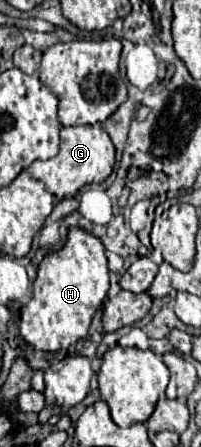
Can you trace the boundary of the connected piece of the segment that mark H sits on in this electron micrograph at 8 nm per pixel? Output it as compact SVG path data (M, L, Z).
M70 227L66 243L58 251L46 253L38 265L34 295L20 315L20 335L26 343L42 351L56 353L68 349L86 337L92 317L104 303L108 289L108 261L102 241L80 227Z

